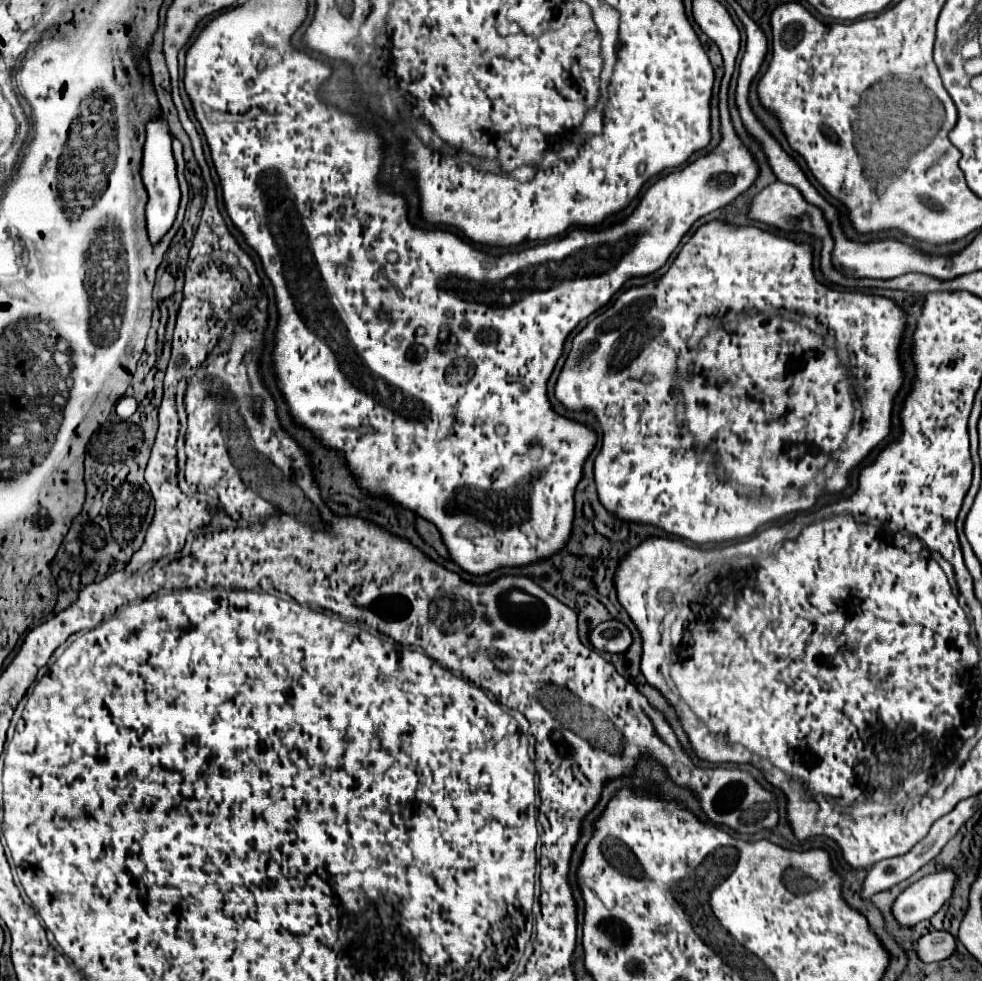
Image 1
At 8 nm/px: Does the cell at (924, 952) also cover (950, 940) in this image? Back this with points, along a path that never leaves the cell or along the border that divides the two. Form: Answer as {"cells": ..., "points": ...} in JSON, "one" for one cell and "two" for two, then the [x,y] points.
{"cells":"one","points":[[937,949]]}

